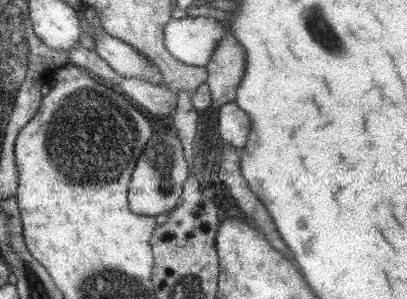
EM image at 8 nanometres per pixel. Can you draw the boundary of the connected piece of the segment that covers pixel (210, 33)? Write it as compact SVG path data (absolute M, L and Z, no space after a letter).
M186 16L164 25L164 42L167 50L186 66L206 68L216 45L227 33L224 22L210 17Z

